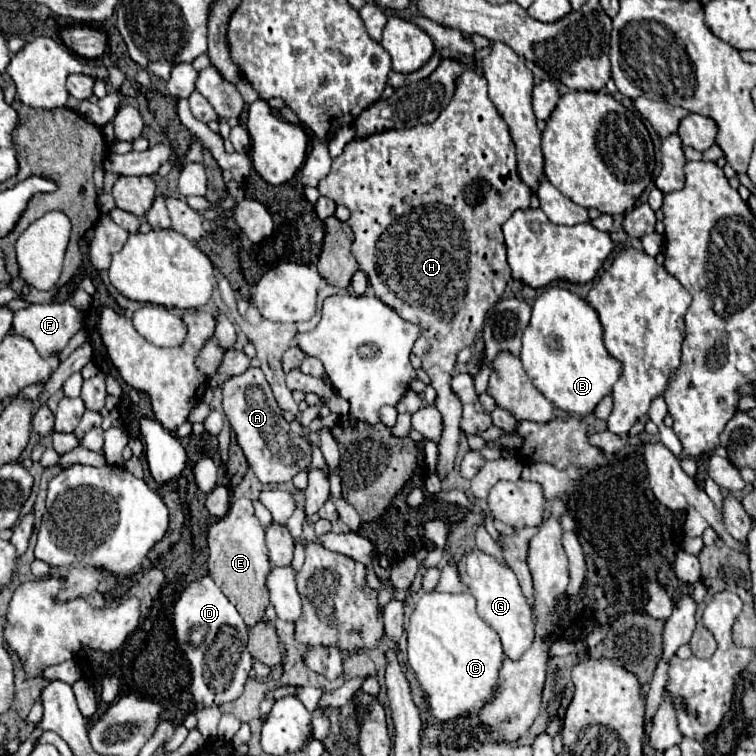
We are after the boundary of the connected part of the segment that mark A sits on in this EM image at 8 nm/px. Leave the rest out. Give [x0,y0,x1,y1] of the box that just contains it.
[221,367,311,485]

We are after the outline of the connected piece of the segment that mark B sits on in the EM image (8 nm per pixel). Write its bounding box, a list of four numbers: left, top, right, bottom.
[519,287,621,417]

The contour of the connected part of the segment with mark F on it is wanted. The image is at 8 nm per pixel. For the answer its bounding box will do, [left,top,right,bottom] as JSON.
[13,301,83,357]

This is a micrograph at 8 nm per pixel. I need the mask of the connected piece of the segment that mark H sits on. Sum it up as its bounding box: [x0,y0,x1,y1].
[317,69,531,479]

